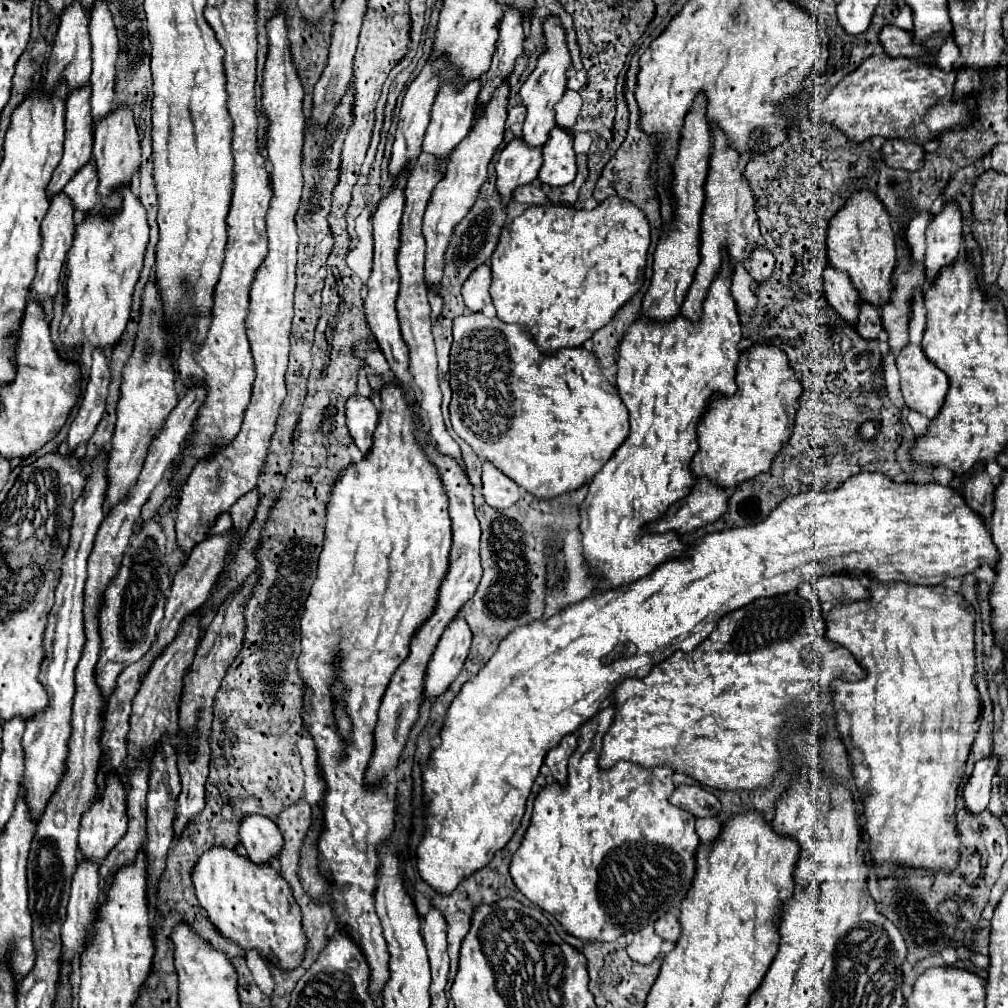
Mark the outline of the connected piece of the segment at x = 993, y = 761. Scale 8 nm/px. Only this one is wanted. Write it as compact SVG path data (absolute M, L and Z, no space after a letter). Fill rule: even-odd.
M987 757L987 759L975 763L973 775L969 777L969 781L967 781L965 789L963 789L965 807L971 813L977 815L983 809L987 809L989 797L991 797L993 779L997 777L997 769L999 769L999 759L997 757Z

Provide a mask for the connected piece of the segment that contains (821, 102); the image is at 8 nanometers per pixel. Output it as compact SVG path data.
M887 25L879 33L879 43L887 55L867 57L853 73L841 79L825 99L809 99L807 107L811 111L811 123L829 123L855 143L863 143L879 135L883 139L901 139L925 145L929 139L949 131L953 125L965 125L971 119L967 103L953 101L955 71L943 73L939 67L915 61L921 59L921 47L913 41L911 33L895 25Z

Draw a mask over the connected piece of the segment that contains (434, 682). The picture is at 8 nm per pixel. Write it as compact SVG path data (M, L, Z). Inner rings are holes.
M455 617L441 635L437 649L433 651L433 657L427 663L423 681L423 695L427 699L435 699L447 691L447 687L461 673L469 647L471 631L463 619Z

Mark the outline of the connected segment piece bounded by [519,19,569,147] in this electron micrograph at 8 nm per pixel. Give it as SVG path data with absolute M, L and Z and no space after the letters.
M549 19L549 23L545 23L545 37L547 37L547 49L545 53L539 57L535 71L529 75L529 79L523 83L519 95L523 99L523 105L527 107L527 115L523 121L523 129L521 129L521 139L529 145L529 147L541 147L547 139L549 139L549 131L555 127L555 105L559 103L559 99L565 93L565 73L569 69L569 53L565 47L565 33L559 27L557 19Z

